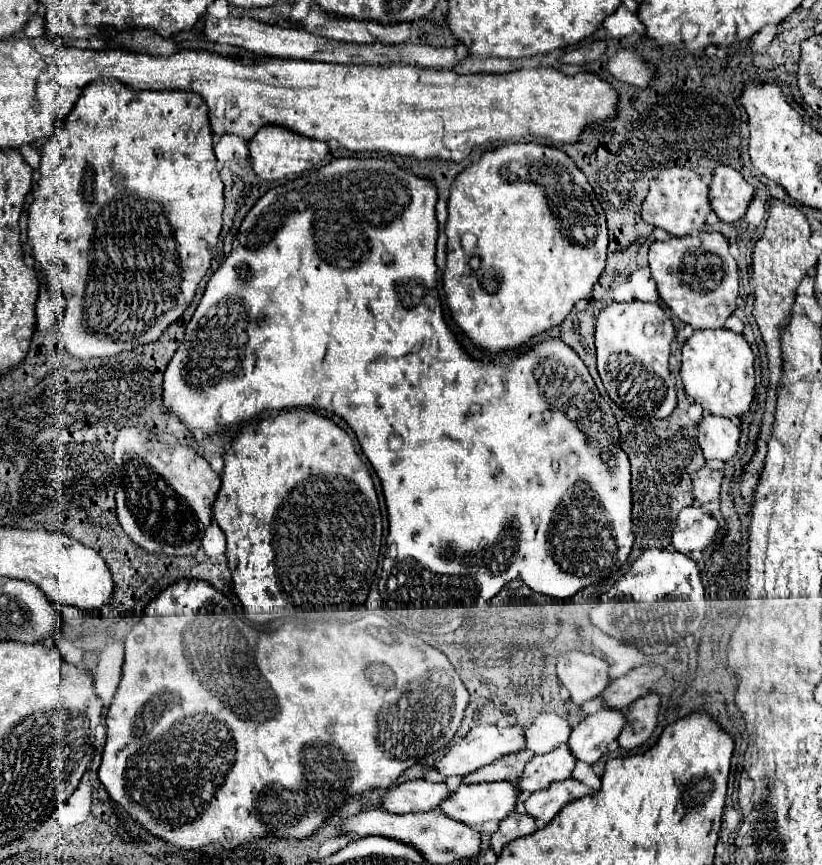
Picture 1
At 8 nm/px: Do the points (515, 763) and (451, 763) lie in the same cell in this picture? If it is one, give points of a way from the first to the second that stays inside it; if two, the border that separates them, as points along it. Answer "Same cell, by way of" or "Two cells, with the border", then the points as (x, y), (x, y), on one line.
Two cells, with the border (463, 777), (485, 765), (489, 765), (489, 763), (493, 763), (497, 759), (501, 759), (505, 755), (517, 753), (517, 751), (525, 748)

